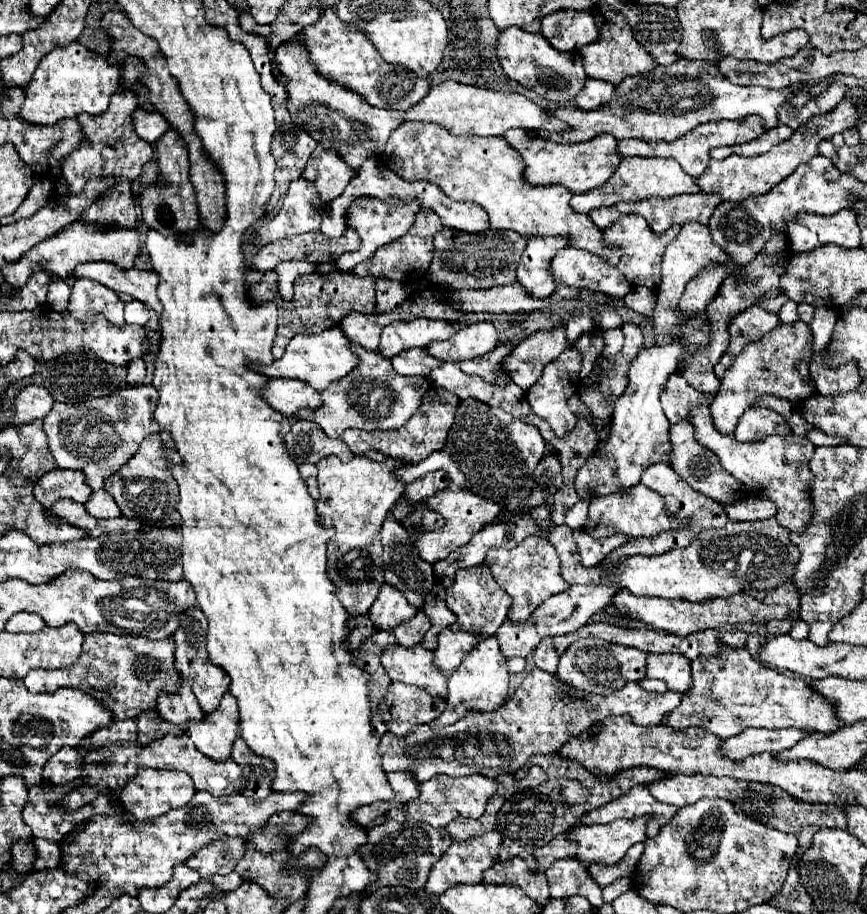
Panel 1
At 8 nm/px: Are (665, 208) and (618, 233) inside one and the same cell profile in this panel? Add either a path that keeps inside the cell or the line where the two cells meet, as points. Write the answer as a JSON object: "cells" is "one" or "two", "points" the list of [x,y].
{"cells":"two","points":[[605,230],[618,221],[622,215],[629,214],[642,216],[656,233],[667,231],[675,224],[681,226]]}

